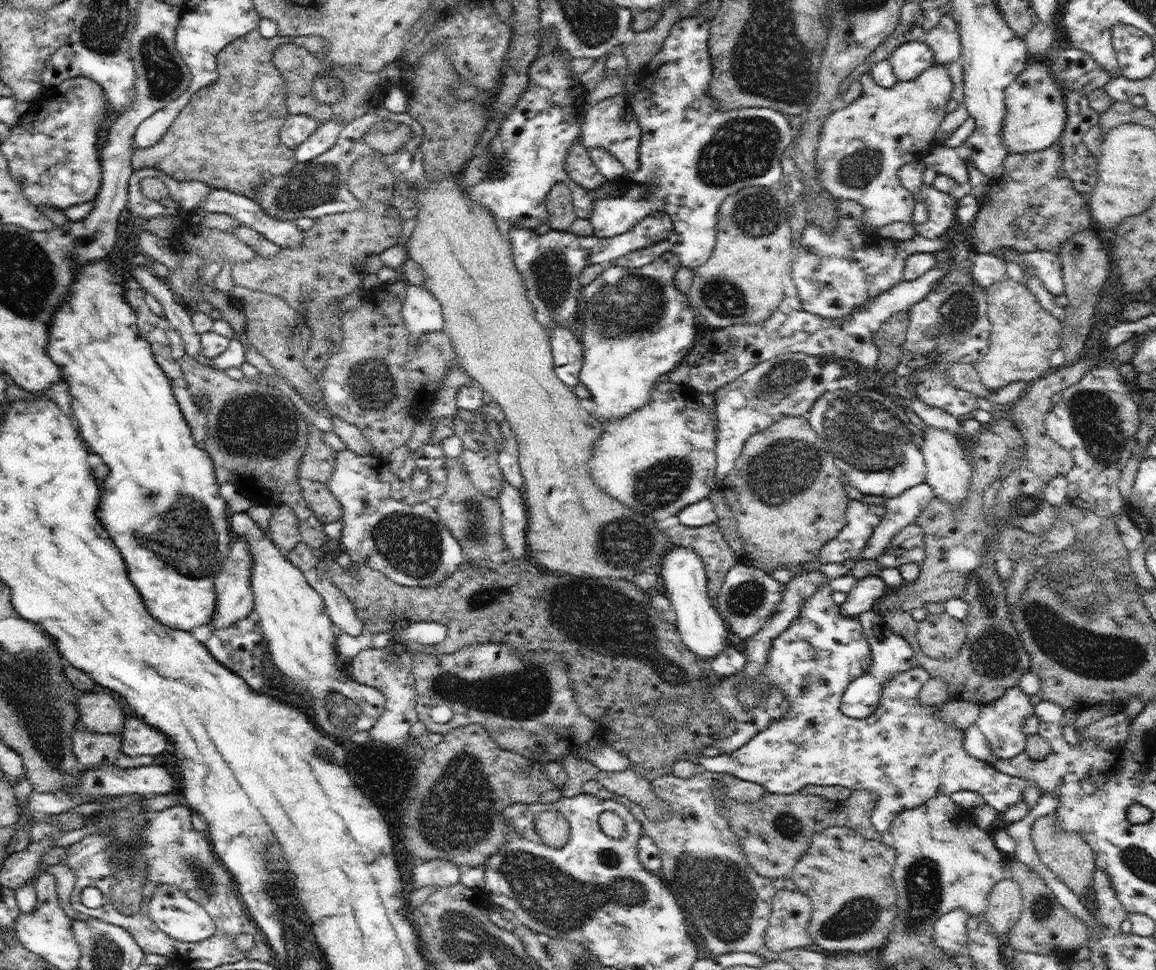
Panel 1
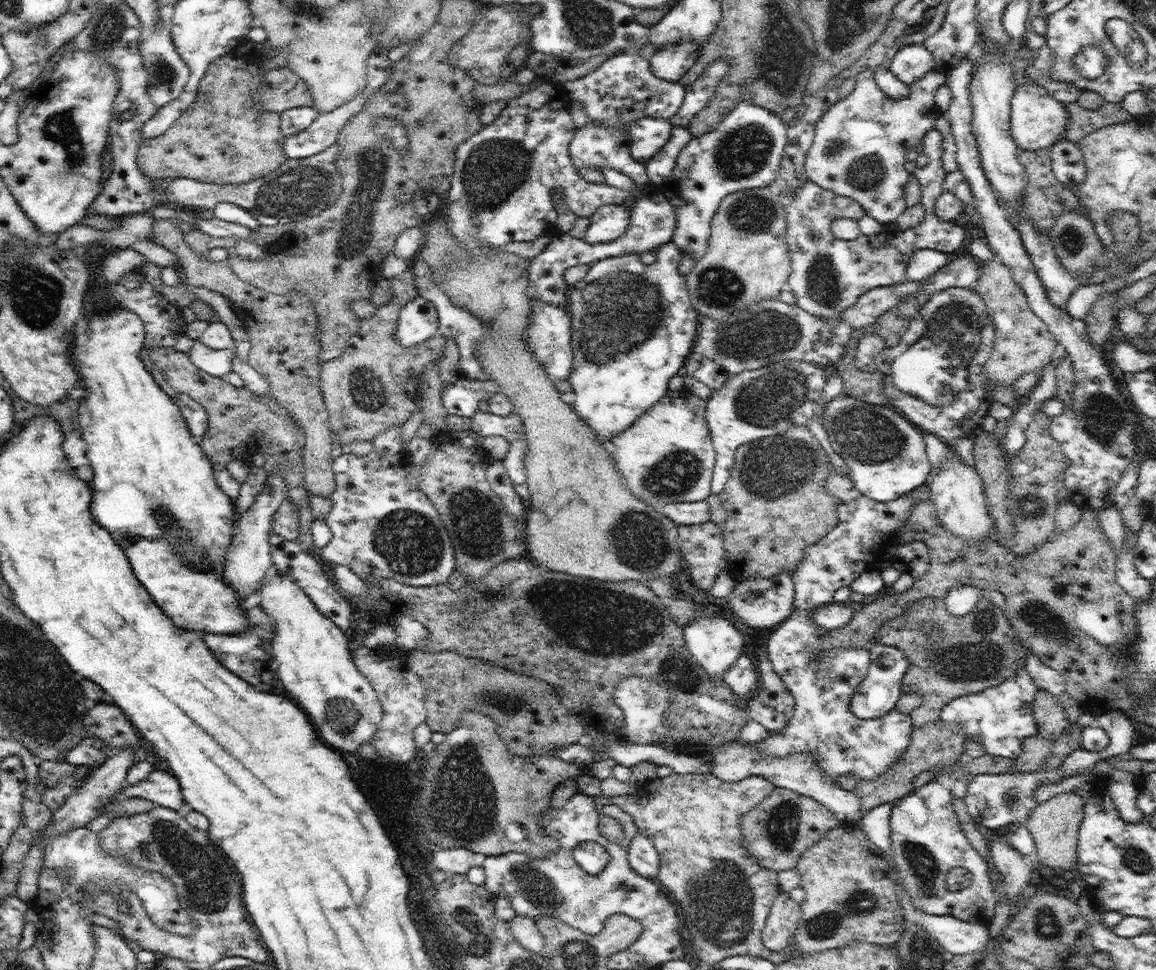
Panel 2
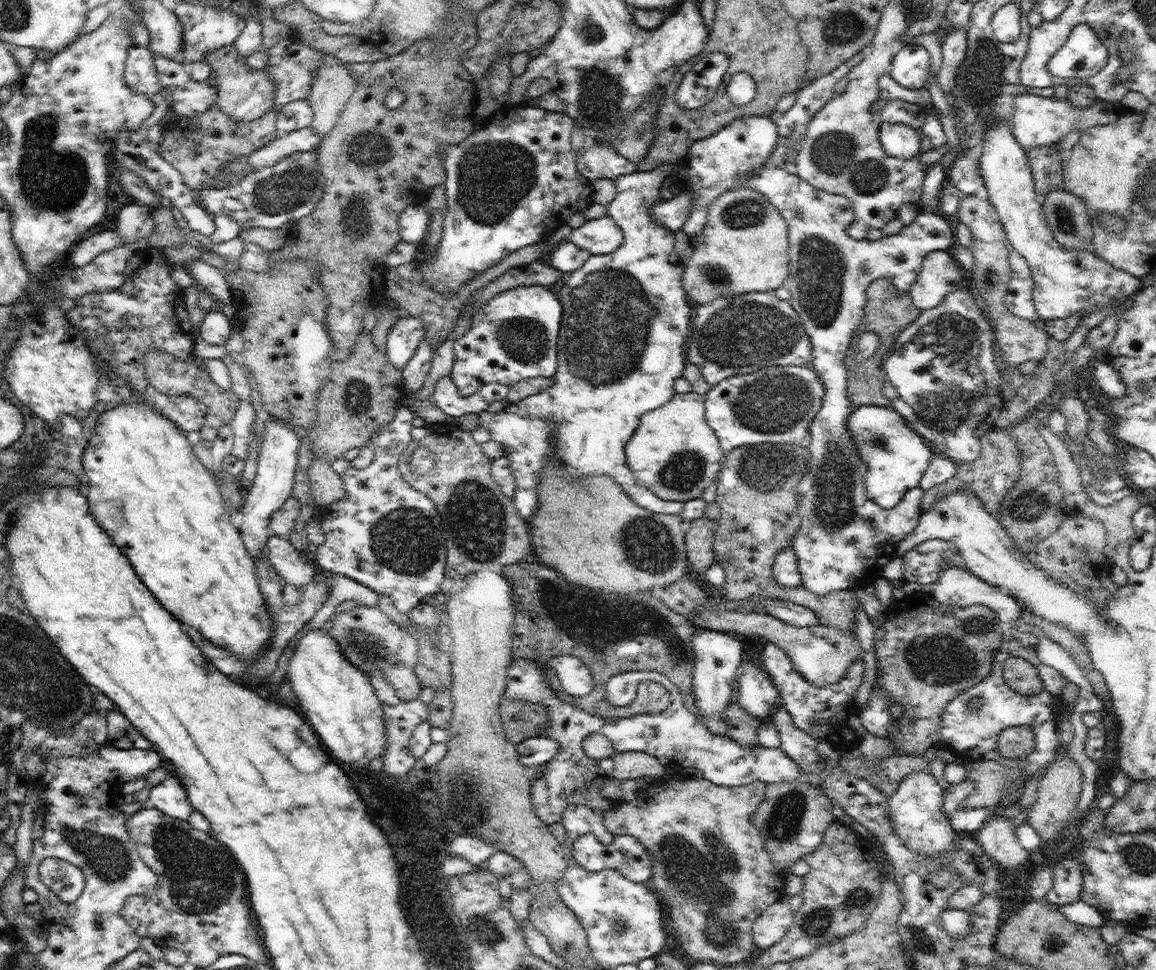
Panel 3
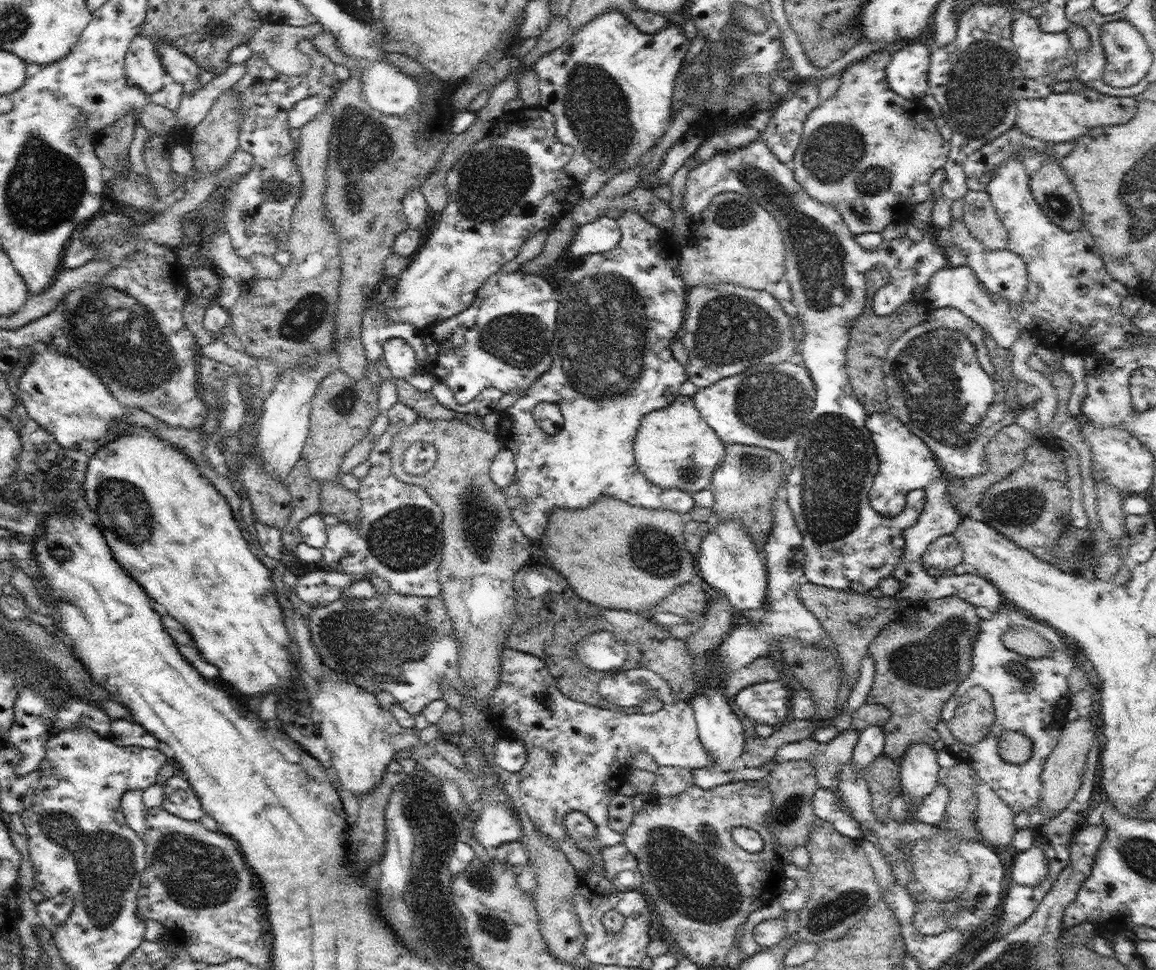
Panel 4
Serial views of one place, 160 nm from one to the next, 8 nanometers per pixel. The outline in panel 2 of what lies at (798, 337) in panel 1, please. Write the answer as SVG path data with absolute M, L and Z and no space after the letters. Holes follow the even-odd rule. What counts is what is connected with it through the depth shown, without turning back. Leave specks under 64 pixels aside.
M971 254L959 255L923 283L906 280L900 284L869 290L852 308L840 314L837 319L817 317L797 305L781 302L780 298L765 298L744 311L733 312L722 322L709 316L700 316L698 335L683 371L714 390L707 399L706 411L706 422L715 448L711 494L722 492L724 485L728 482L735 463L735 452L740 445L764 437L773 437L775 434L784 434L789 426L804 425L806 420L816 414L818 408L824 404L824 384L827 381L825 366L834 365L845 355L845 348L853 330L866 328L881 314L900 305L907 296L914 296L919 301L919 294L929 298L934 293L951 287L970 289L982 276L981 263L982 261Z

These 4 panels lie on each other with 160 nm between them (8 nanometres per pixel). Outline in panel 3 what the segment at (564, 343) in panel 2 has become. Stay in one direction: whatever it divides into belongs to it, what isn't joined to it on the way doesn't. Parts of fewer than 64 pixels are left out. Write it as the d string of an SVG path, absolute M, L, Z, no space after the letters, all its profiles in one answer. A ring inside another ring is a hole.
M532 284L499 292L482 305L471 318L471 326L462 338L453 342L455 361L452 380L462 396L472 396L479 388L490 383L510 386L520 380L544 376L550 378L557 371L557 342L562 322L562 304L555 287Z

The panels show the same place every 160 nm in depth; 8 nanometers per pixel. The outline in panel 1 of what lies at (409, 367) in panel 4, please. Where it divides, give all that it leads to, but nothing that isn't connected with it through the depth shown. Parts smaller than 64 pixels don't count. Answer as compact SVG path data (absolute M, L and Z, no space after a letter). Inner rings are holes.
M406 283L402 318L411 334L444 330L439 300L422 285Z

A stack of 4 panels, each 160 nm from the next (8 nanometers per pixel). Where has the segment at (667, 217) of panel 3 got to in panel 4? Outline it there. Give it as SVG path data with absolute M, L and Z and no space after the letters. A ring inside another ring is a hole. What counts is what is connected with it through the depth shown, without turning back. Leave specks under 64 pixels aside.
M760 138L746 146L719 152L712 159L697 165L688 174L681 210L697 217L708 208L712 198L723 192L735 192L751 198L779 222L786 245L785 279L791 288L791 299L803 328L799 361L810 373L817 390L814 406L805 422L793 467L785 484L788 505L802 534L802 550L805 555L802 568L805 578L812 584L827 588L870 595L869 591L879 589L880 580L892 577L894 568L900 564L901 556L906 552L904 531L918 523L925 506L925 490L910 492L906 510L894 518L886 518L870 506L869 490L879 470L879 460L871 434L865 425L868 414L854 396L847 375L847 348L851 339L851 328L866 310L865 277L873 266L881 264L890 270L898 304L903 305L908 301L922 301L930 277L946 264L946 252L937 241L936 227L932 223L922 230L923 235L919 241L910 240L905 235L893 240L884 239L874 251L861 248L836 206L812 198L800 186L792 170L777 160Z

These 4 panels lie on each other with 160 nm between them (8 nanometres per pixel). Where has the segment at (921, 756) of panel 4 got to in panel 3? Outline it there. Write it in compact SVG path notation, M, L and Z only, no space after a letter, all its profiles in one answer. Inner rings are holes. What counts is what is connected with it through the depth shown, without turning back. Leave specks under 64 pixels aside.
M919 770L909 774L898 786L896 793L888 799L888 814L894 832L904 841L905 848L917 852L920 856L932 856L938 859L943 852L954 853L959 850L959 833L950 824L944 812L944 788L938 785L931 772Z

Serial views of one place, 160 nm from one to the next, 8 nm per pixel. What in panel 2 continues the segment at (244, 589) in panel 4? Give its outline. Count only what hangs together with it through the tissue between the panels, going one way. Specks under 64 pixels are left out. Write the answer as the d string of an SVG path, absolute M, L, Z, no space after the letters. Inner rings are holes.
M102 306L98 312L95 313L96 318L92 316L88 320L86 326L86 342L84 344L71 344L69 346L69 355L72 364L76 367L79 374L80 383L85 388L85 397L79 404L79 414L76 416L78 421L78 434L86 441L87 449L86 456L91 462L91 467L94 469L94 476L92 479L91 489L93 490L93 499L90 506L92 517L96 523L100 525L112 536L112 539L126 552L128 560L134 575L140 584L148 590L148 594L154 598L156 606L162 608L162 612L174 622L174 626L178 628L186 628L186 630L202 630L203 632L212 632L212 634L238 634L245 628L248 628L249 622L247 614L245 613L244 600L230 590L230 586L224 582L224 564L226 564L226 552L228 546L232 544L233 532L237 522L238 513L235 510L234 500L228 497L214 478L214 467L210 459L206 456L203 448L194 440L192 440L192 433L188 428L187 422L181 413L181 408L162 390L162 384L158 384L147 365L141 356L141 350L145 341L145 326L138 314L124 310L124 308L110 308L106 310L106 306Z

